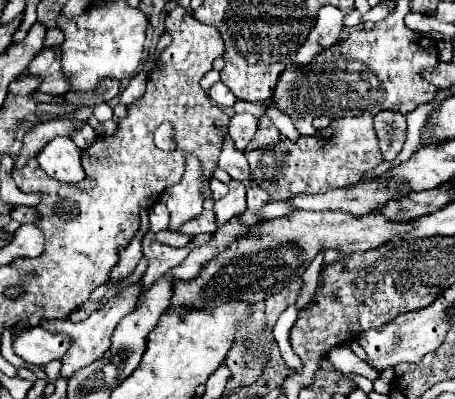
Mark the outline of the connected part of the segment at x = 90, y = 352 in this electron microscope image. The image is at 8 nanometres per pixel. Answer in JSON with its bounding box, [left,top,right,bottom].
[43,282,141,380]

